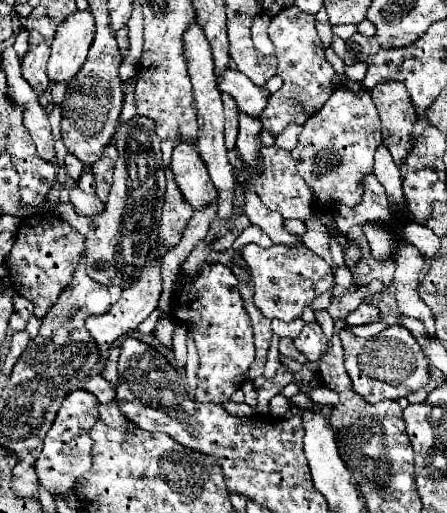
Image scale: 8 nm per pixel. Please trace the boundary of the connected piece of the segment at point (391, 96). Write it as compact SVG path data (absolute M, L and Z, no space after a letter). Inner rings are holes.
M396 80L380 82L370 94L382 120L382 142L390 150L396 166L404 166L412 146L410 136L418 122L412 98L406 94L406 86Z

